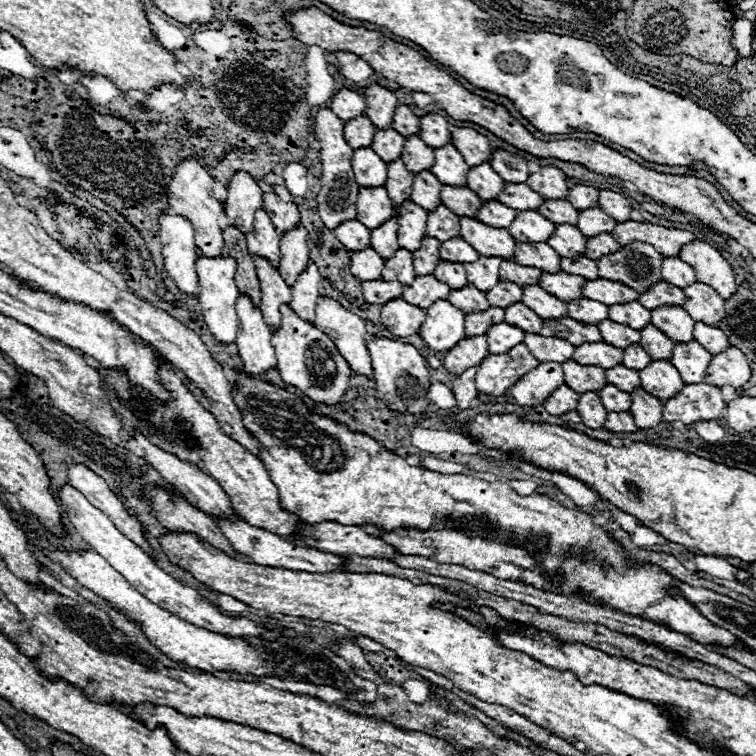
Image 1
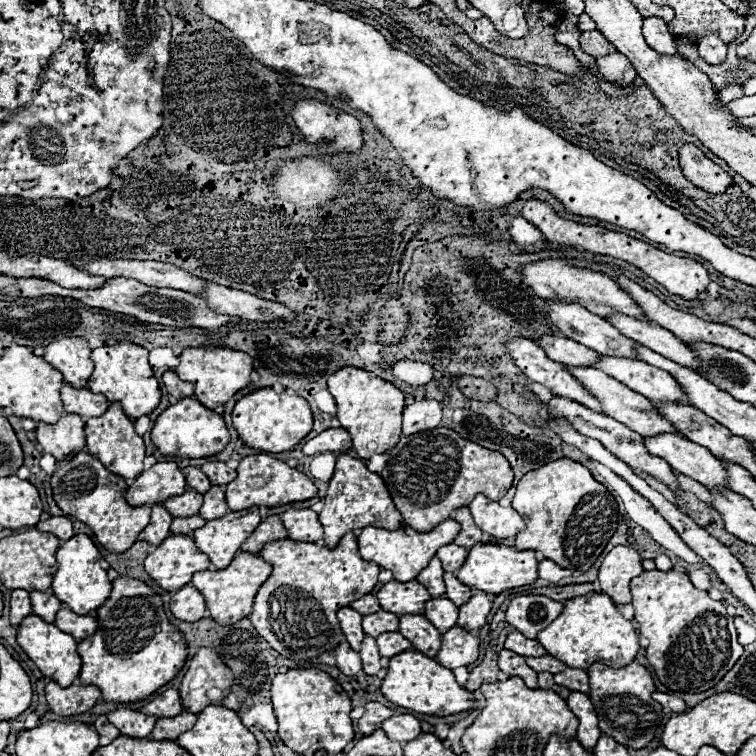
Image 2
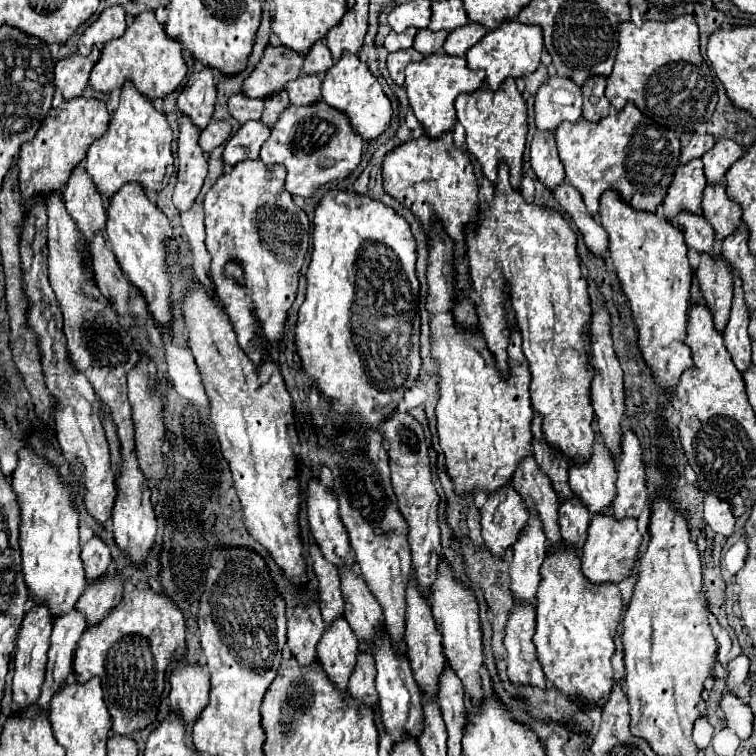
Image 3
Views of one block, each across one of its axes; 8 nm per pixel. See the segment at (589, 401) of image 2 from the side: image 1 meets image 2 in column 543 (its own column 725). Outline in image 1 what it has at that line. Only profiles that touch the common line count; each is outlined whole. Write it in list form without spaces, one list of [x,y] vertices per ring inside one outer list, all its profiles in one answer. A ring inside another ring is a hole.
[[[734,346],[726,348],[720,354],[714,354],[712,356],[712,364],[708,364],[706,376],[704,376],[704,382],[706,384],[718,386],[718,388],[722,388],[726,384],[730,384],[734,388],[740,388],[748,380],[750,380],[748,360]]]

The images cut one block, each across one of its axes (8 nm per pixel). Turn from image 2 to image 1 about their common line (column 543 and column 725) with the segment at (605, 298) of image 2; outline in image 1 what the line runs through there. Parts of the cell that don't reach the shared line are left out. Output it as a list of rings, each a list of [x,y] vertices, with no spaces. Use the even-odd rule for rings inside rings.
[[[700,240],[688,242],[680,248],[678,256],[686,264],[692,264],[694,272],[698,274],[696,278],[708,286],[714,286],[720,296],[728,298],[736,292],[734,272],[730,264],[710,244],[700,242]]]

